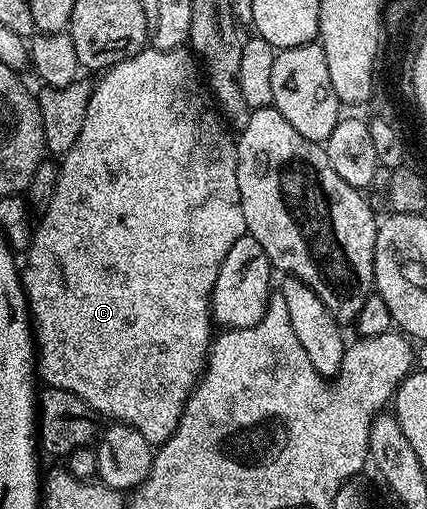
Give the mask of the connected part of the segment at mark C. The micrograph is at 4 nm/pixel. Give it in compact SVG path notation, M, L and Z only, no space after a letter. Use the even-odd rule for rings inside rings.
M144 48L141 52L137 52L137 56L129 56L129 60L121 60L116 66L110 66L109 69L102 71L100 78L103 79L99 83L96 81L91 91L91 99L85 112L85 120L81 124L81 132L77 136L77 140L69 148L69 152L62 155L59 162L57 192L53 195L53 200L49 200L49 208L42 211L40 218L43 219L38 219L35 235L31 237L31 246L25 252L27 267L24 265L21 270L23 290L27 294L27 309L31 311L31 321L33 323L33 337L37 351L38 381L44 387L52 386L53 388L61 388L65 392L73 392L82 402L89 404L96 415L103 417L104 414L107 420L111 422L124 422L129 428L137 428L137 432L141 432L141 436L145 436L145 440L149 440L152 447L158 448L162 446L165 440L169 440L169 436L173 436L173 432L183 415L183 405L187 402L188 396L194 391L195 383L199 381L205 369L207 352L210 350L213 341L213 329L211 330L211 326L213 327L211 316L213 284L217 280L217 272L221 268L221 260L225 260L225 252L229 252L229 248L233 248L233 244L237 244L237 240L245 233L247 228L245 216L241 212L241 196L237 188L237 160L235 159L237 142L229 133L219 110L214 105L209 104L209 91L204 79L201 77L200 63L190 49L152 50Z

